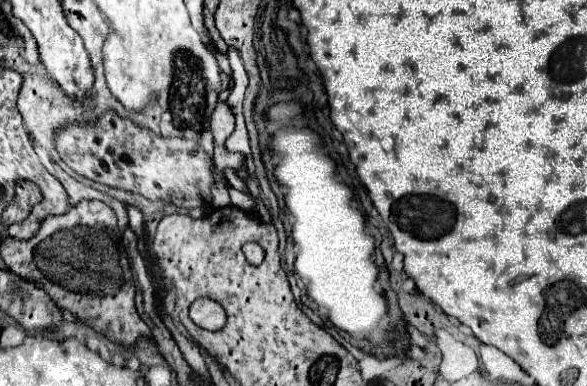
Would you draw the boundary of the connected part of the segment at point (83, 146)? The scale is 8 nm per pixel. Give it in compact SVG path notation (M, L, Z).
M104 113L94 127L70 125L62 129L56 149L70 169L92 181L134 191L152 201L174 203L184 209L210 203L210 159L196 141L160 137L148 129L136 127L128 119Z

